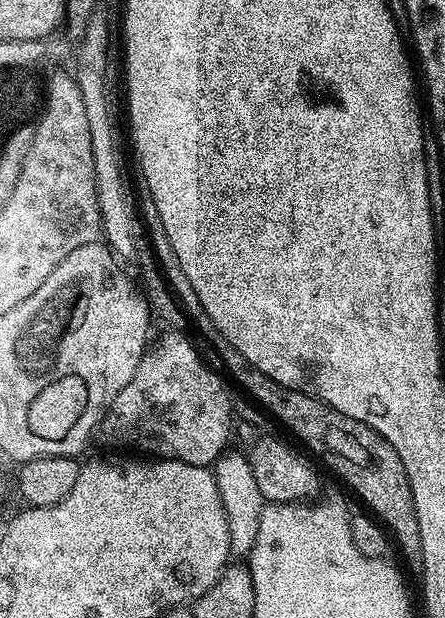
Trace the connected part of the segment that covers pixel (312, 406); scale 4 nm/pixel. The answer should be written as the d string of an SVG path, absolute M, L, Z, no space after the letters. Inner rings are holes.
M143 183L138 185L139 212L143 214L143 218L147 224L147 238L155 255L156 263L169 287L173 292L176 301L181 306L188 321L197 328L198 332L207 338L214 346L218 356L221 358L228 372L235 378L236 382L248 393L246 395L256 404L259 405L270 417L275 416L289 431L293 432L311 451L327 456L333 454L331 464L334 472L349 486L352 490L376 513L373 513L382 523L390 530L395 532L395 538L402 549L403 558L409 566L413 575L419 576L423 568L422 560L422 539L419 535L418 519L415 517L414 495L411 494L410 482L403 470L402 459L399 458L398 452L392 447L380 434L371 430L366 424L355 421L355 419L347 418L346 415L339 414L334 408L327 406L321 400L317 400L314 396L303 394L302 391L291 390L289 387L280 386L274 379L267 377L262 371L255 370L254 367L246 364L245 359L229 342L224 338L219 330L216 330L215 324L211 322L207 312L199 303L195 290L192 289L191 282L187 279L187 274L183 272L183 268L179 263L179 258L175 255L175 250L171 247L171 242L167 239L167 232L163 229L163 222L159 219L159 212L155 207L155 200L151 196L150 190Z

